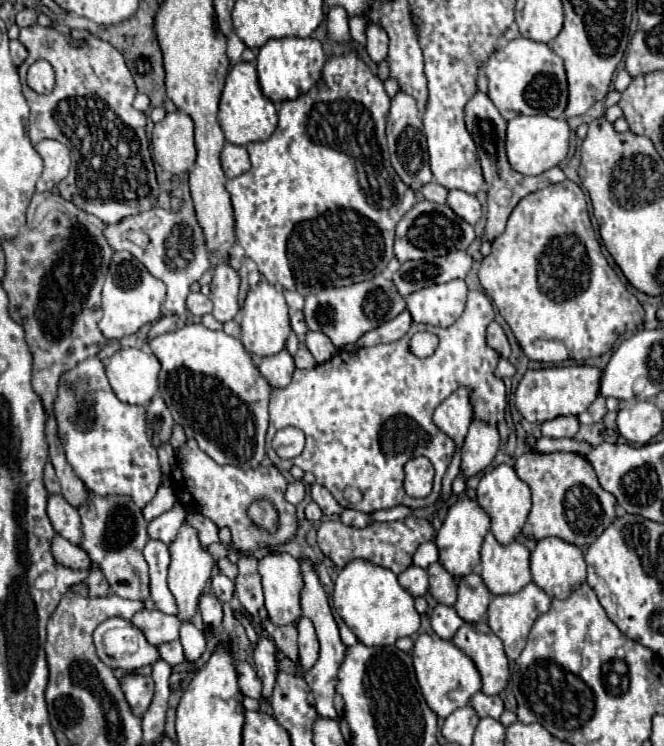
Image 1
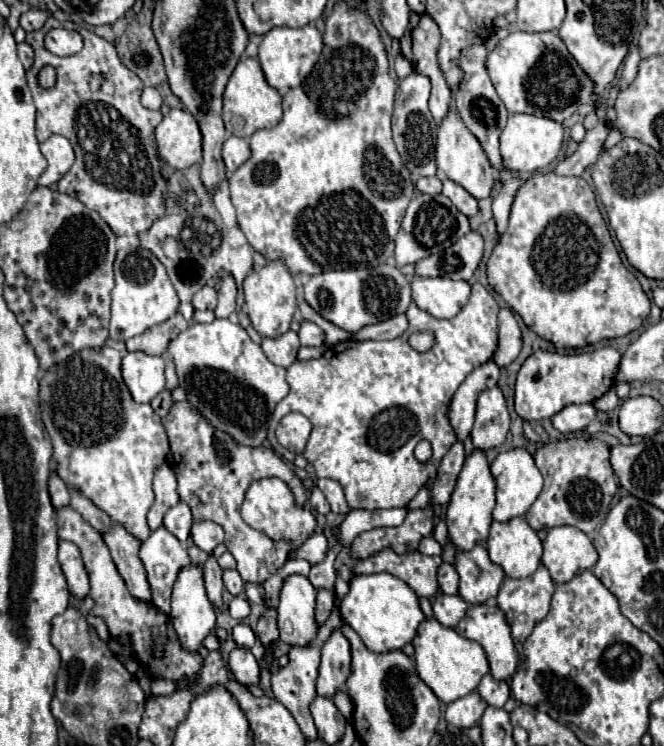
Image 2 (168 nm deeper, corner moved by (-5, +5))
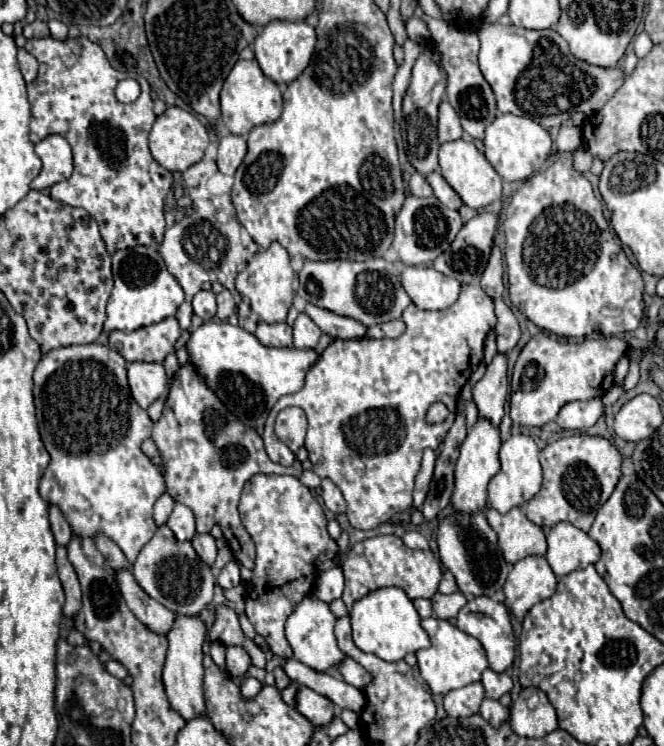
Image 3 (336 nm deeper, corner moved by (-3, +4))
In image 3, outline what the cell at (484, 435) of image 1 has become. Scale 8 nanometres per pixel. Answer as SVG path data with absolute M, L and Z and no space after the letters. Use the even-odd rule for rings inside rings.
M495 355L487 365L485 377L473 387L473 401L479 409L479 417L487 417L487 421L499 425L503 419L507 393L507 359L505 355Z

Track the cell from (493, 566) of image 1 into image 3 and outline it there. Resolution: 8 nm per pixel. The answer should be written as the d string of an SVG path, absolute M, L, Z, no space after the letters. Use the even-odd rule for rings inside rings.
M519 507L505 515L495 509L487 509L487 521L499 537L499 549L503 549L507 563L517 563L531 555L545 555L547 543L543 529L531 523Z

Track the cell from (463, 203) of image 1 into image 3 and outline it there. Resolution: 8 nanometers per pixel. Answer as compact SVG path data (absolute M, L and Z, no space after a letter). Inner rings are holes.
M439 171L431 173L431 175L427 177L427 181L429 181L429 185L433 187L433 193L435 193L435 197L437 197L441 203L445 203L445 205L451 207L451 209L461 209L461 207L463 207L461 197L459 197L459 195L455 193L455 189L441 177Z

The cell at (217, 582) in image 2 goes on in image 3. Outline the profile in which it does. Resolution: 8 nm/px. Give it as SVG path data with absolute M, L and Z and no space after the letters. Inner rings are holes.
M205 533L205 535L195 535L191 543L193 543L193 549L197 551L197 555L201 557L201 561L203 561L205 565L213 567L213 563L215 563L215 555L217 555L215 539L213 539L209 533Z

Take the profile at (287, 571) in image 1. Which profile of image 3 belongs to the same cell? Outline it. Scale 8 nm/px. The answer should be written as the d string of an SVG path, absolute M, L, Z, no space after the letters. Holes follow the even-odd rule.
M313 593L303 597L303 601L295 603L293 613L287 617L285 623L285 637L293 649L293 657L307 667L321 671L321 673L333 673L333 665L343 661L343 651L337 647L335 635L333 635L333 625L335 625L335 615L329 611L329 605L319 601Z

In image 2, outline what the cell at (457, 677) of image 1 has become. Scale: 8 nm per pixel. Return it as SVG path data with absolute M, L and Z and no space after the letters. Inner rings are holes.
M429 618L419 626L417 636L413 638L413 646L415 646L415 666L421 680L445 704L473 692L481 682L481 678L489 672L485 650L477 642L457 634L453 628L441 626L435 618Z

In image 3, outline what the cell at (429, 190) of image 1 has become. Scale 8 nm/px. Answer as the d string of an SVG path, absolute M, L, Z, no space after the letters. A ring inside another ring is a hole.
M413 173L411 181L409 181L409 189L411 189L411 195L415 195L415 197L431 197L433 195L431 185L427 185L427 179L421 173Z

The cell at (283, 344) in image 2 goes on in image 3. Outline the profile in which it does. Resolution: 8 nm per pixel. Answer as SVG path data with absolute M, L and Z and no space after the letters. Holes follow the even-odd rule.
M259 321L255 337L259 339L261 345L267 345L267 347L293 347L291 327L287 323L269 325L269 323Z

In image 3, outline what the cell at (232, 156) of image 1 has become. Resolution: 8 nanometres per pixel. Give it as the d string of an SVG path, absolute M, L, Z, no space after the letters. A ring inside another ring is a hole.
M223 135L217 139L217 167L225 175L233 175L243 163L247 153L247 141L241 135Z

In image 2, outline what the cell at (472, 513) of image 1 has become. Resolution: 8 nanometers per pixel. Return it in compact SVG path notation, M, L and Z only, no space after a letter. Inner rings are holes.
M475 448L469 456L465 456L465 464L459 472L455 490L451 494L451 502L447 506L447 528L449 528L449 538L453 540L455 548L473 548L473 544L481 542L489 534L489 526L493 522L491 512L495 506L495 478L491 476L489 470L489 460L487 452Z

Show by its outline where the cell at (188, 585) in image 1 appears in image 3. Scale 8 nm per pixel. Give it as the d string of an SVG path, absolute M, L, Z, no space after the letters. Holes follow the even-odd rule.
M201 615L195 617L175 617L169 633L169 649L167 649L167 663L163 669L163 683L167 687L169 705L183 717L193 719L205 713L205 699L203 699L203 643L207 639L207 625Z

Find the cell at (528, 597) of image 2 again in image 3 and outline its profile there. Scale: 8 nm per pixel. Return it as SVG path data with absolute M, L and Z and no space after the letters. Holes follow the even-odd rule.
M527 557L517 561L505 581L505 607L521 623L533 605L553 595L557 577L545 557Z

